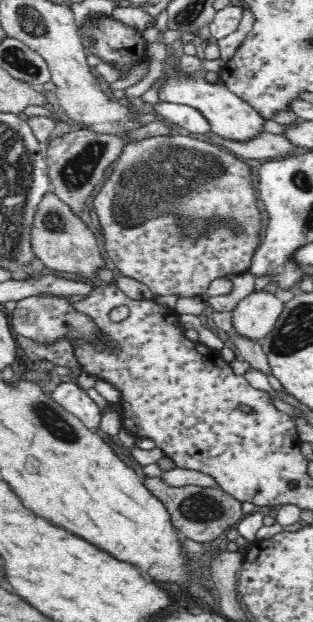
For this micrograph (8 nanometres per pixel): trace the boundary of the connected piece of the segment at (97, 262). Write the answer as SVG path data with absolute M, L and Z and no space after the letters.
M46 193L38 203L38 225L33 223L30 231L30 246L32 246L34 255L42 259L50 271L64 271L64 273L74 273L84 279L96 279L96 269L104 267L104 259L100 253L100 247L96 243L94 233L74 216L70 206L60 201L60 198L54 193Z

